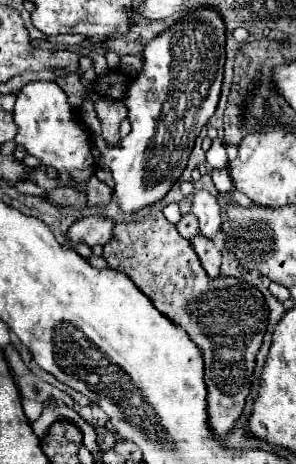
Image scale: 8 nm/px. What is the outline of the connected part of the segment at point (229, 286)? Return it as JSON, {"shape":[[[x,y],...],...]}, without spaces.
{"shape":[[[158,211],[140,223],[116,223],[112,241],[104,245],[104,259],[144,291],[166,317],[182,325],[192,341],[200,345],[206,363],[210,425],[216,437],[234,429],[250,393],[256,355],[268,327],[268,305],[264,295],[246,281],[234,277],[210,279],[188,239]]]}

